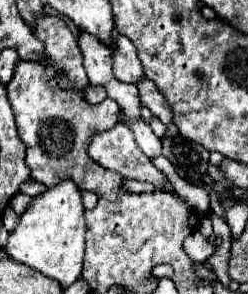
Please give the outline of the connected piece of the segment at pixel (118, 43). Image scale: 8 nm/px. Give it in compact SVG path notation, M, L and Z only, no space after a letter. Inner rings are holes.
M113 28L113 48L111 50L113 50L113 74L117 76L117 80L135 84L135 80L143 76L141 62L137 58L137 52L131 40L127 36L121 36L115 28Z

